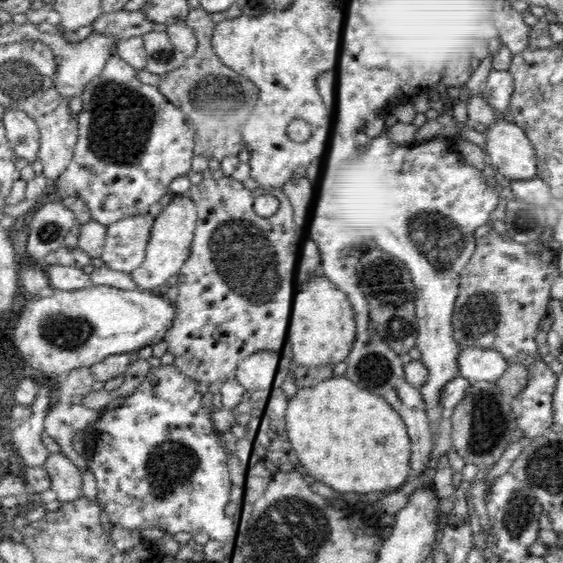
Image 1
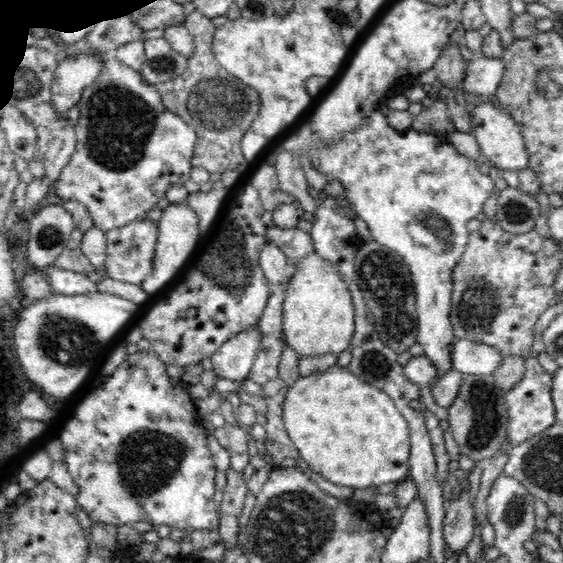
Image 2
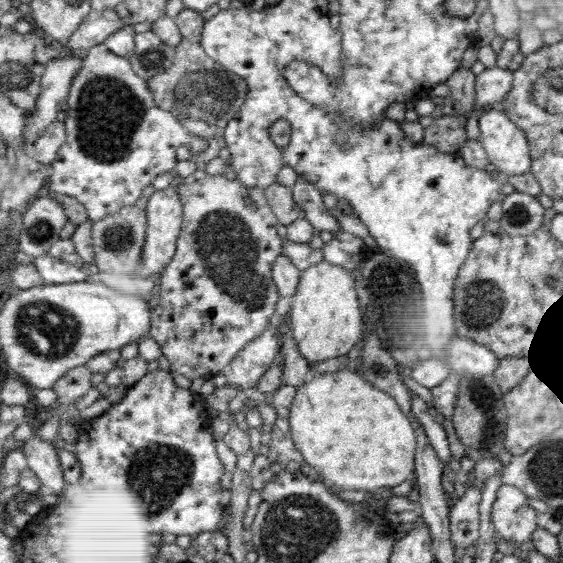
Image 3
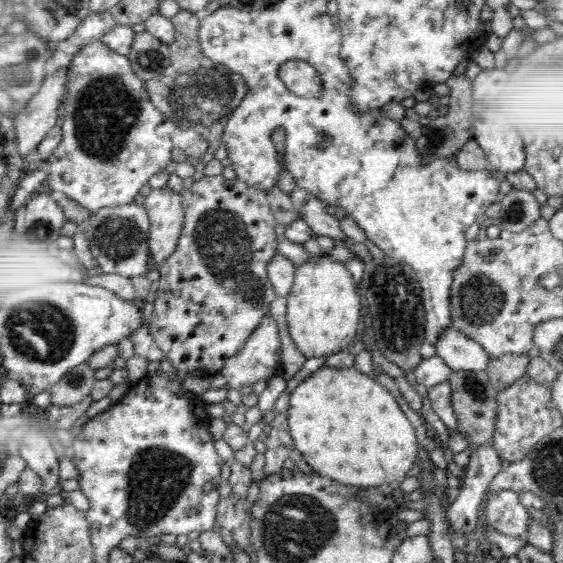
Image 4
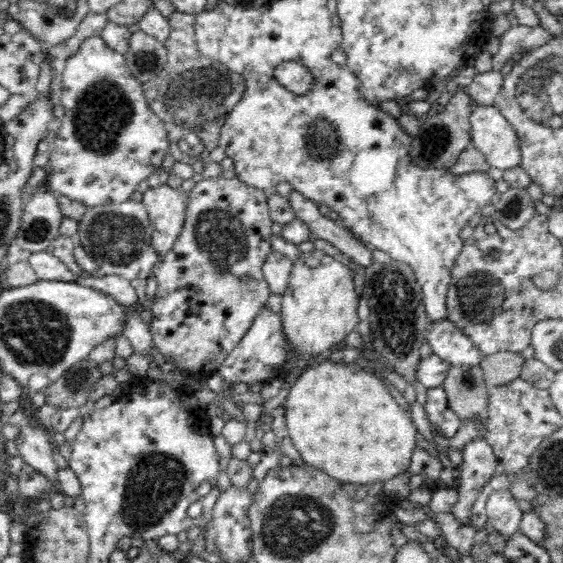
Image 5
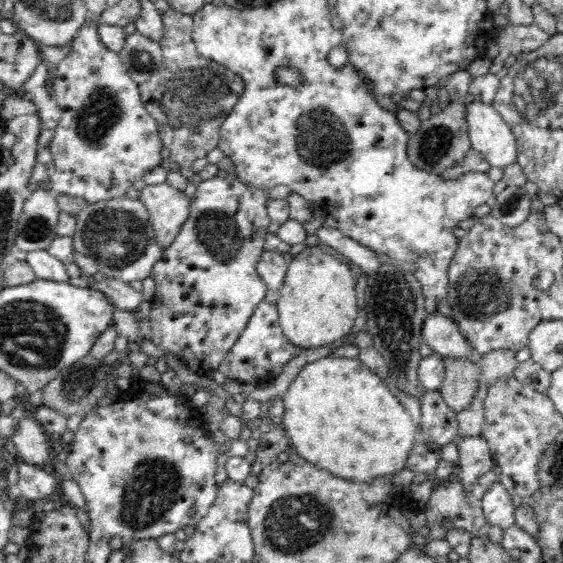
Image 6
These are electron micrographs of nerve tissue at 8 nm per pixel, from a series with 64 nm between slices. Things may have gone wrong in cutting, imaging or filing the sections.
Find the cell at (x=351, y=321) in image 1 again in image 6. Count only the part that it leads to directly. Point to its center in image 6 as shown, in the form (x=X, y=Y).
(x=318, y=306)

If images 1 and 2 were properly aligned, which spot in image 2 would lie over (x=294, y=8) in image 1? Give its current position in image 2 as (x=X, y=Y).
(x=294, y=15)

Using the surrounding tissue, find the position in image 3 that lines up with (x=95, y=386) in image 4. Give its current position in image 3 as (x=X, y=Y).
(x=95, y=386)

